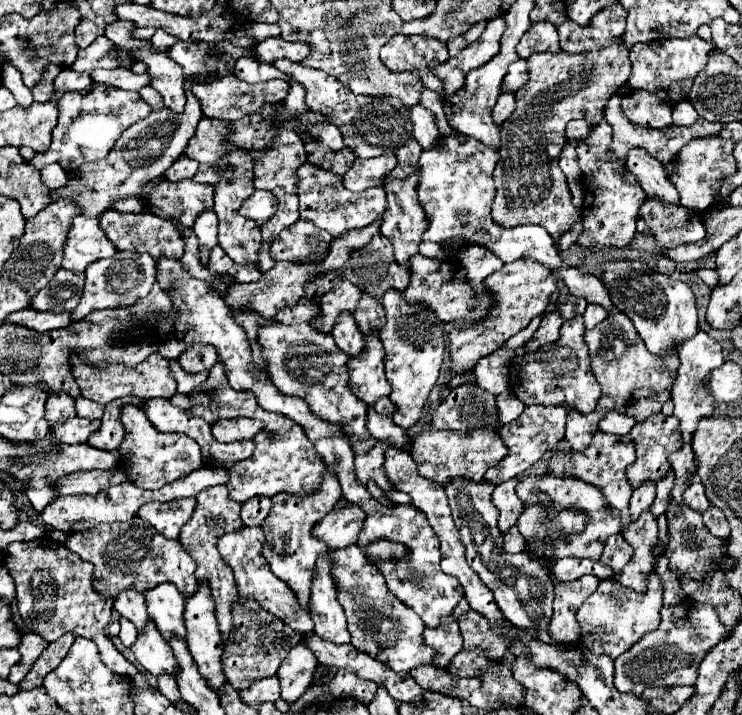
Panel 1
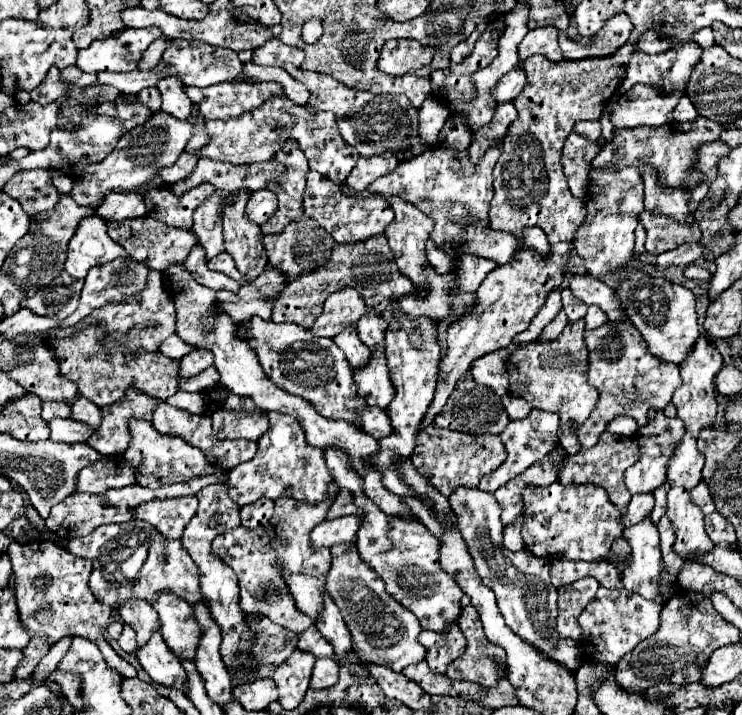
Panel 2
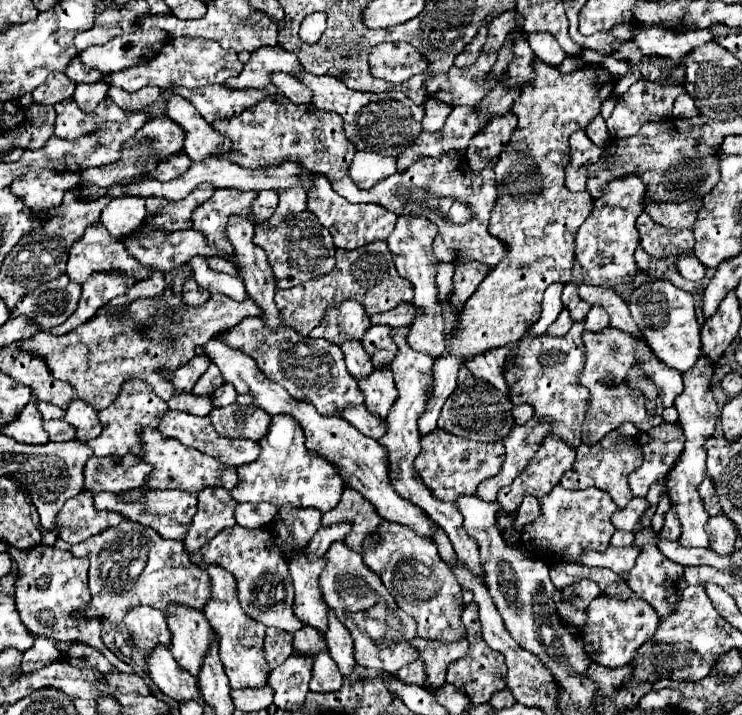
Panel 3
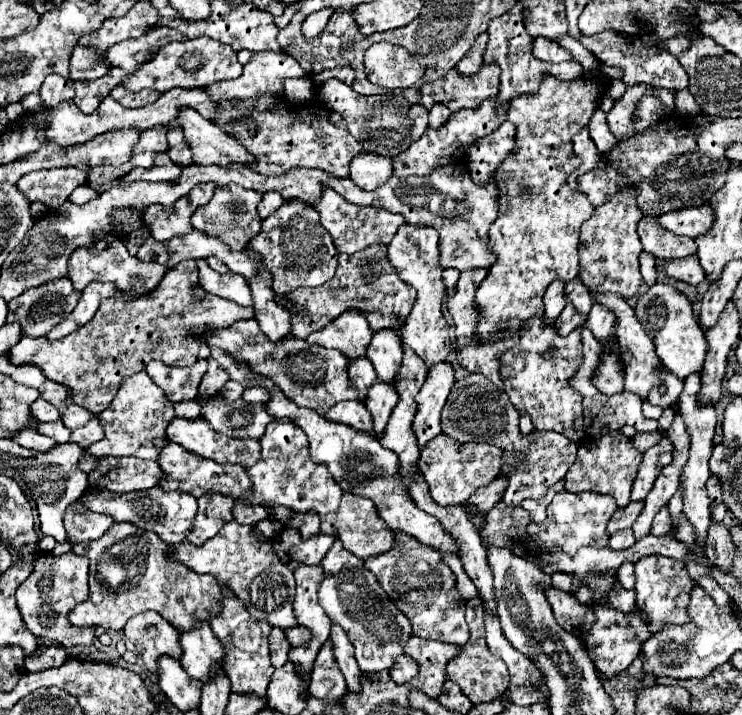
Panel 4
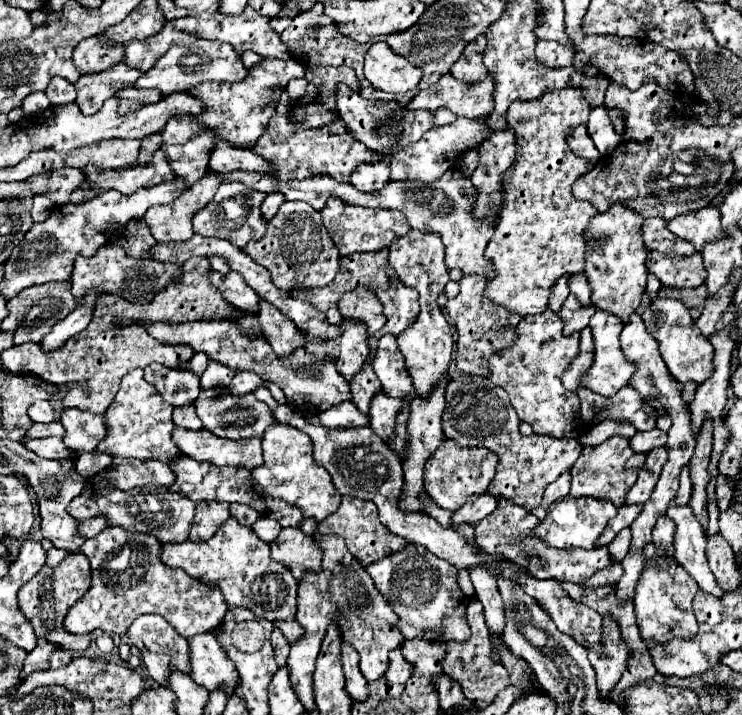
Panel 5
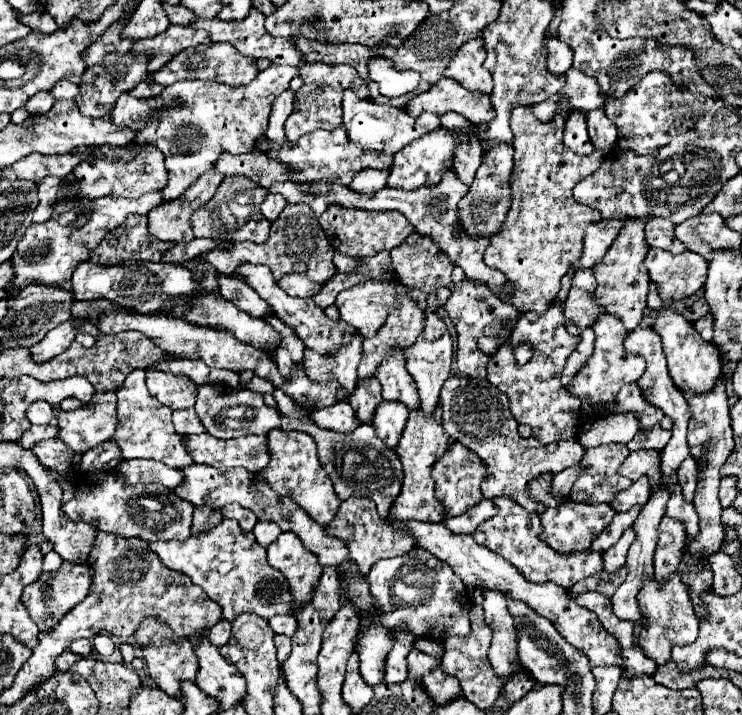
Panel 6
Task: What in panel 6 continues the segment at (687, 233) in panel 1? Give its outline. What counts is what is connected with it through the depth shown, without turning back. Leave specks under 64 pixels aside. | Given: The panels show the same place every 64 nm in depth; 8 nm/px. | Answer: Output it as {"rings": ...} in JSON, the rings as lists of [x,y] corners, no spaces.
{"rings":[[[652,218],[646,222],[646,242],[650,248],[662,248],[668,250],[672,254],[682,254],[688,248],[676,240],[674,232],[672,232],[674,224],[670,220],[660,220],[660,218]]]}

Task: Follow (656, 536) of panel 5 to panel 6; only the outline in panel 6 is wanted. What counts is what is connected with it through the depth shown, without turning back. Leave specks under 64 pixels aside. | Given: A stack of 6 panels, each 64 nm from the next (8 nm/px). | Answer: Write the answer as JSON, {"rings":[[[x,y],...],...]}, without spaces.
{"rings":[[[662,518],[658,526],[658,546],[654,552],[654,574],[656,580],[672,574],[682,558],[684,548],[684,528],[672,518]]]}

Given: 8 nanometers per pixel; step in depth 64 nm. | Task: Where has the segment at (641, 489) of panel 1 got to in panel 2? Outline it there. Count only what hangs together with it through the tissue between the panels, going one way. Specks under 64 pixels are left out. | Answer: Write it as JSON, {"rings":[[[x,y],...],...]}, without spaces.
{"rings":[[[646,492],[646,494],[634,494],[630,504],[628,504],[628,510],[626,514],[622,516],[622,524],[624,526],[632,526],[636,524],[640,518],[648,516],[654,508],[654,494],[652,492]]]}

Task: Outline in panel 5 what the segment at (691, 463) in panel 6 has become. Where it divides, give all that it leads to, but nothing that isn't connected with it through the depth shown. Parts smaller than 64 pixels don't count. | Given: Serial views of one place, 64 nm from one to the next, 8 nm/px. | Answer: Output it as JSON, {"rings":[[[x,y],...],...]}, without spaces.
{"rings":[[[688,466],[684,468],[684,482],[680,482],[678,494],[674,498],[676,504],[688,504],[688,496],[690,496],[690,476],[688,476]]]}

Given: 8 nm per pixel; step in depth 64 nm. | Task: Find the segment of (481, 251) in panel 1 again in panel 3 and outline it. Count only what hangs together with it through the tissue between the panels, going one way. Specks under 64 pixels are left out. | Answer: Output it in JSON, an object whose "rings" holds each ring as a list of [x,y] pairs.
{"rings":[[[470,260],[470,262],[462,262],[456,266],[454,272],[454,294],[452,294],[452,304],[460,310],[462,304],[476,292],[478,284],[488,276],[490,266]]]}

